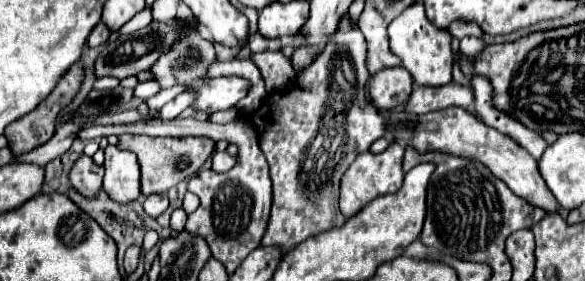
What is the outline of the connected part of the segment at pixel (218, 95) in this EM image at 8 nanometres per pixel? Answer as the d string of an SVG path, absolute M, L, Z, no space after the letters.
M184 28L182 32L182 48L170 48L168 52L164 52L156 64L152 64L152 70L148 70L152 74L152 78L160 84L160 88L172 88L176 84L186 84L186 88L190 92L196 94L194 100L194 108L202 110L202 112L218 112L218 110L226 110L236 106L250 90L250 82L238 76L220 76L220 78L208 78L208 68L210 64L216 62L216 48L210 40L204 40L200 36L198 28Z

